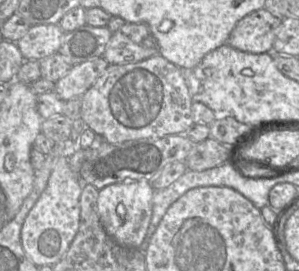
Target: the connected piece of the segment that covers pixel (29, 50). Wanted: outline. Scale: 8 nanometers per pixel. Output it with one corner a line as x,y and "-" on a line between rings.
58,24
35,25
16,45
25,61
41,60
59,51
64,35
65,32

